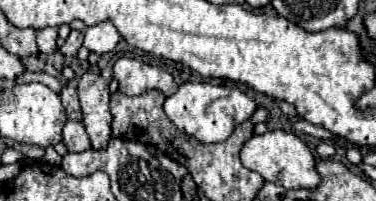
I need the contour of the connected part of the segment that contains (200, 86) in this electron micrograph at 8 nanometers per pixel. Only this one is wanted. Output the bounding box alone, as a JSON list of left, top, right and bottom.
[163,82,257,144]

